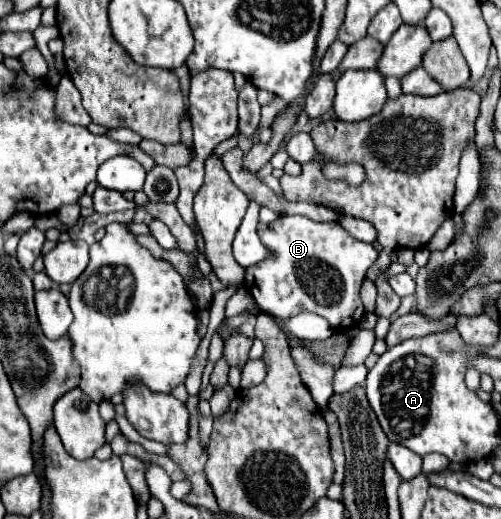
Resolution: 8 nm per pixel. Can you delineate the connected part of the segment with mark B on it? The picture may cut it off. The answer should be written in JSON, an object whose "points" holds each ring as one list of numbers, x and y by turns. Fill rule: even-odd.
{"points":[[279,216,271,224,261,224,259,238,271,254,247,268,245,288,249,294,253,292,263,312,289,318,307,310,327,318,331,328,359,324,365,314,359,292,365,272,377,258,377,250,371,244,351,238,337,222,321,224,305,216]]}

